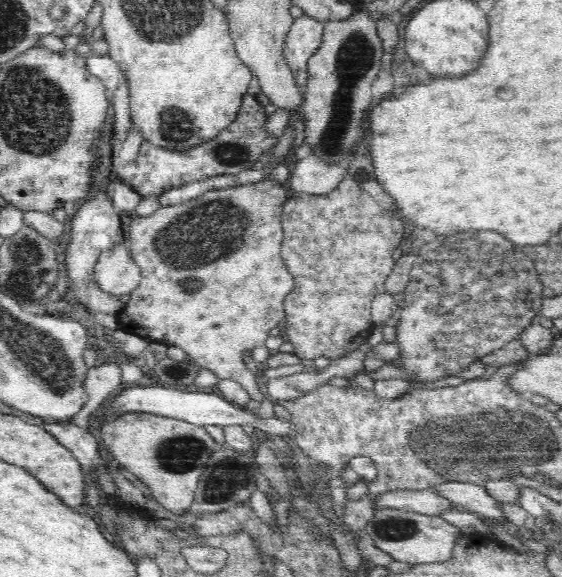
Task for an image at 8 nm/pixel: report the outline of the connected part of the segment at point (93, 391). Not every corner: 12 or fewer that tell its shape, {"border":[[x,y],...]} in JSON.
{"border":[[103,363],[87,371],[87,407],[71,422],[87,430],[91,414],[121,389],[121,367]]}

